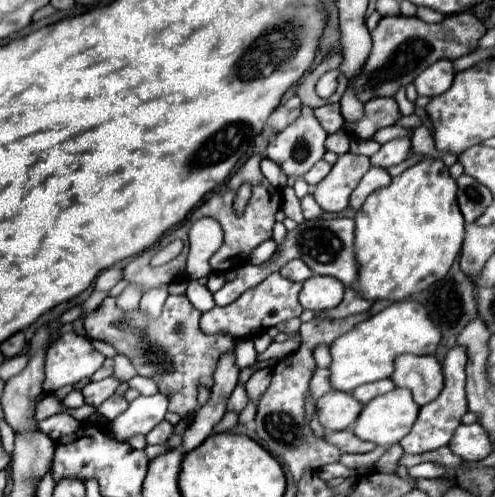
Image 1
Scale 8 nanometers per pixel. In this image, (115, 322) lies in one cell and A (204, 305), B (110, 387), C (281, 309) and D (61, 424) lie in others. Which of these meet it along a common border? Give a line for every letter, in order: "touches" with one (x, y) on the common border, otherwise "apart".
A: touches (191, 304)
B: apart
C: touches (213, 334)
D: apart

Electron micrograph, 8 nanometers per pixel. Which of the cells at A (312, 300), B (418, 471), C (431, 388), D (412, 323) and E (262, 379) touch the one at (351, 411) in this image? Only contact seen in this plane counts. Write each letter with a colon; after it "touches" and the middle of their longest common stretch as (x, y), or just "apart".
A: apart
B: apart
C: apart
D: touches (340, 391)
E: apart

